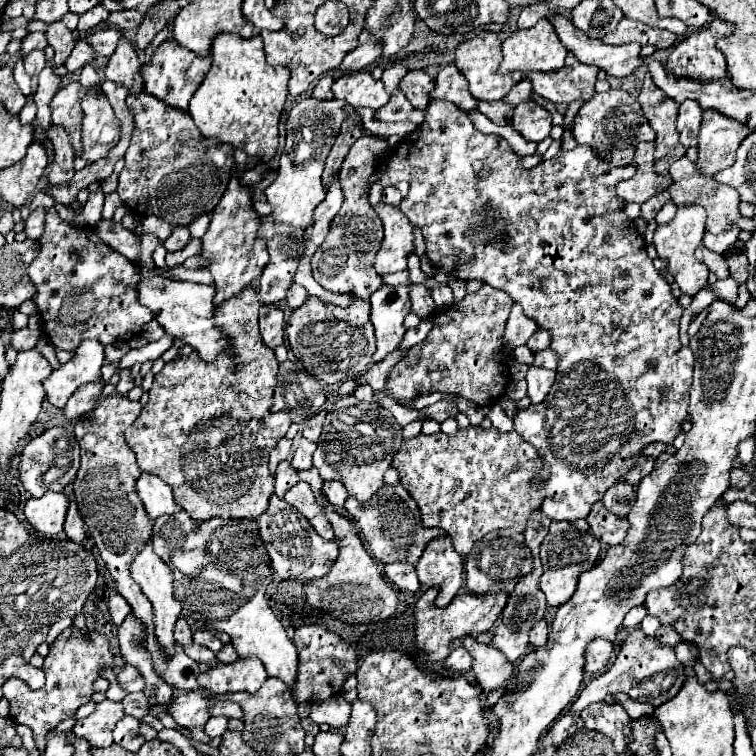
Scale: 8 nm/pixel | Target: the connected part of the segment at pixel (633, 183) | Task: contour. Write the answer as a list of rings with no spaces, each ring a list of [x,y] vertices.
[[[641,143],[637,147],[637,157],[635,157],[637,173],[635,173],[635,177],[619,183],[615,187],[617,195],[621,195],[625,201],[645,203],[647,199],[665,191],[671,185],[669,177],[661,177],[661,175],[655,173],[653,153],[655,153],[655,143]]]

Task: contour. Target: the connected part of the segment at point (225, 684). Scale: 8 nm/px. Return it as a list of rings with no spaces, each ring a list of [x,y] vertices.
[[[257,657],[237,659],[233,663],[219,663],[209,671],[199,675],[199,685],[213,693],[227,693],[227,691],[247,691],[255,693],[263,681],[267,679],[265,667]]]

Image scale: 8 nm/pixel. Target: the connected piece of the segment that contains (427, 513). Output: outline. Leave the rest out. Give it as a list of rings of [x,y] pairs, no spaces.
[[[467,427],[459,429],[455,435],[445,435],[441,431],[435,435],[419,433],[417,437],[401,445],[391,465],[397,469],[401,485],[417,501],[421,523],[425,527],[443,529],[453,539],[453,545],[461,555],[467,555],[473,549],[473,543],[489,531],[515,529],[521,533],[525,529],[529,513],[537,509],[541,505],[541,499],[546,496],[545,492],[541,492],[541,486],[533,485],[541,479],[541,459],[517,431],[501,433],[497,429],[485,431],[481,427]]]

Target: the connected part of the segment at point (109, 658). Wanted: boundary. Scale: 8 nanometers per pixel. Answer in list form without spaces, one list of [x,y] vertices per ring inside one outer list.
[[[69,627],[61,633],[61,637],[51,645],[51,653],[45,657],[45,677],[47,683],[43,689],[33,691],[29,685],[21,679],[9,679],[3,685],[3,695],[11,703],[11,717],[19,725],[27,725],[35,733],[35,743],[39,751],[45,751],[45,737],[49,731],[53,731],[61,721],[71,719],[75,711],[87,703],[93,695],[93,681],[101,677],[101,669],[115,667],[115,657],[111,653],[111,645],[105,635],[97,631],[87,631],[87,635],[77,629]]]

